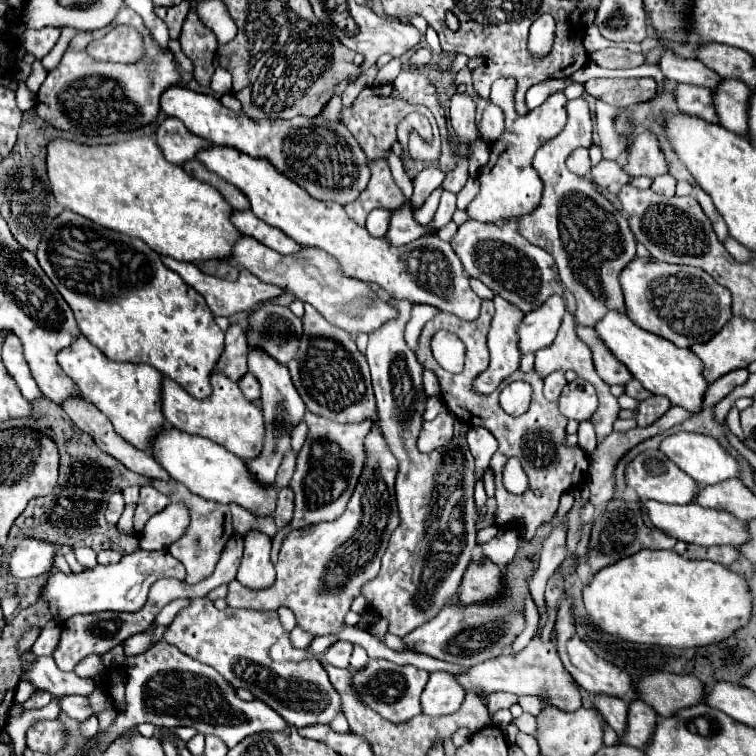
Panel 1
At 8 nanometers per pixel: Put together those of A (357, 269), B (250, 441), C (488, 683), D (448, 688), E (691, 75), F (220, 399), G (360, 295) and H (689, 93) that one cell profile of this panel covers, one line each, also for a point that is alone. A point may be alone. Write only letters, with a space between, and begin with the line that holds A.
A
B F
C
D
E
G
H

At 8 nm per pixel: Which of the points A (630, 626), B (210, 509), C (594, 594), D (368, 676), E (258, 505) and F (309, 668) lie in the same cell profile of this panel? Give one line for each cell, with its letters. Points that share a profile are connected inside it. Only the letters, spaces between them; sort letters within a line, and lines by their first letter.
A C
B
D
E
F

